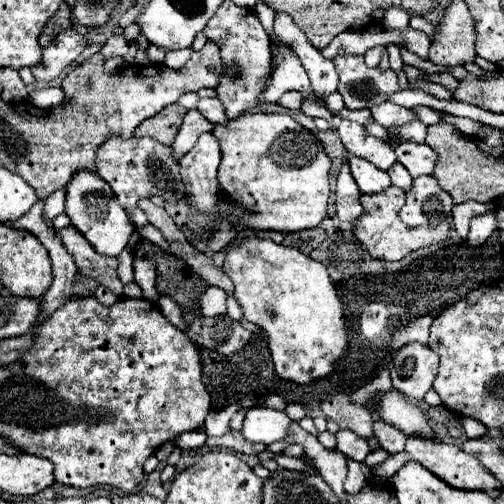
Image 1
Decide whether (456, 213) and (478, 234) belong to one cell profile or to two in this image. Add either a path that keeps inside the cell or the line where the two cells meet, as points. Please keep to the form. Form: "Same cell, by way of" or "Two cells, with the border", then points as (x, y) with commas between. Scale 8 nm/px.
Two cells, with the border (466, 240), (470, 230), (470, 221), (474, 219), (475, 216), (480, 216), (481, 214), (487, 213), (490, 210)

